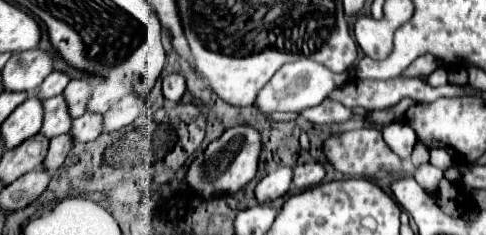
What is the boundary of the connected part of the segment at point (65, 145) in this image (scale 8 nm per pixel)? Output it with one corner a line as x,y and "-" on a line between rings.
65,133
65,135
57,135
51,139
51,147
49,147
49,153
47,153
47,159
43,163
45,169
51,169
55,171
63,161
65,157
69,155
69,151
73,149
73,135
71,133

